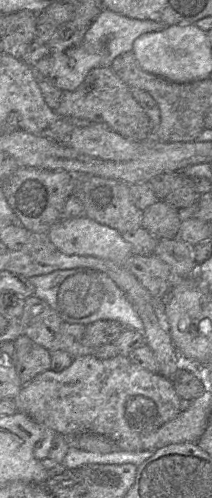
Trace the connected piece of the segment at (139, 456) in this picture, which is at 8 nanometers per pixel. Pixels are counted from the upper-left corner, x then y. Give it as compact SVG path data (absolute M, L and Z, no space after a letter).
M69 447L63 465L69 470L76 470L87 464L127 464L139 466L150 458L154 451L145 450L140 452L116 451L111 453L97 453Z

